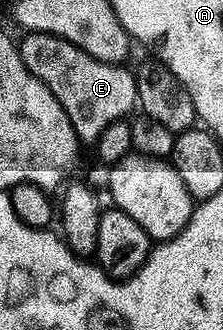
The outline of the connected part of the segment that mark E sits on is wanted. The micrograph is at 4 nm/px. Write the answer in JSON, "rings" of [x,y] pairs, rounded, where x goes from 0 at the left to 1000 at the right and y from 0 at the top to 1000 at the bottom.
{"rings":[[[161,94],[90,130],[108,197],[278,309],[318,364],[341,367],[354,412],[435,424],[439,406],[516,364],[578,352],[619,306],[619,245],[578,200],[471,191],[323,136],[300,118]]]}

